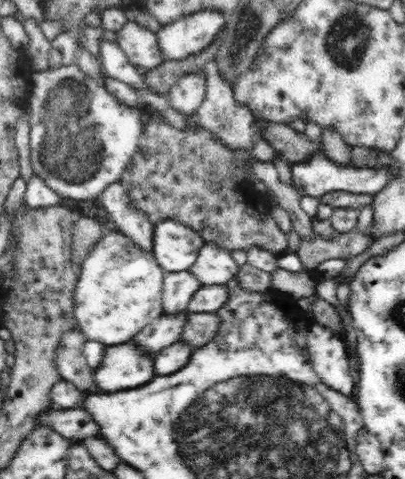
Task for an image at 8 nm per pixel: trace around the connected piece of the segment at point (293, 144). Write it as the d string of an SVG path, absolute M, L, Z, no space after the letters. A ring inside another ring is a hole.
M269 123L264 133L264 139L289 164L305 161L315 154L326 157L320 141L314 142L303 132L293 130L288 124Z

